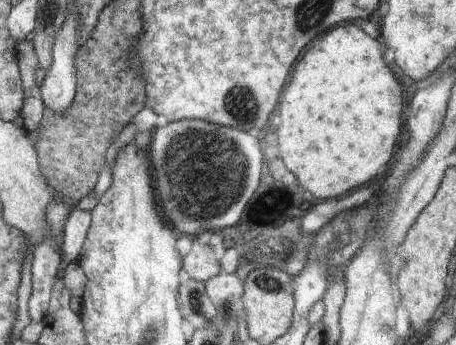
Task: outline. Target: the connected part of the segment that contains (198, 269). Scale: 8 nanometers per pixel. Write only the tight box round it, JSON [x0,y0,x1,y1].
[182,242,222,283]

